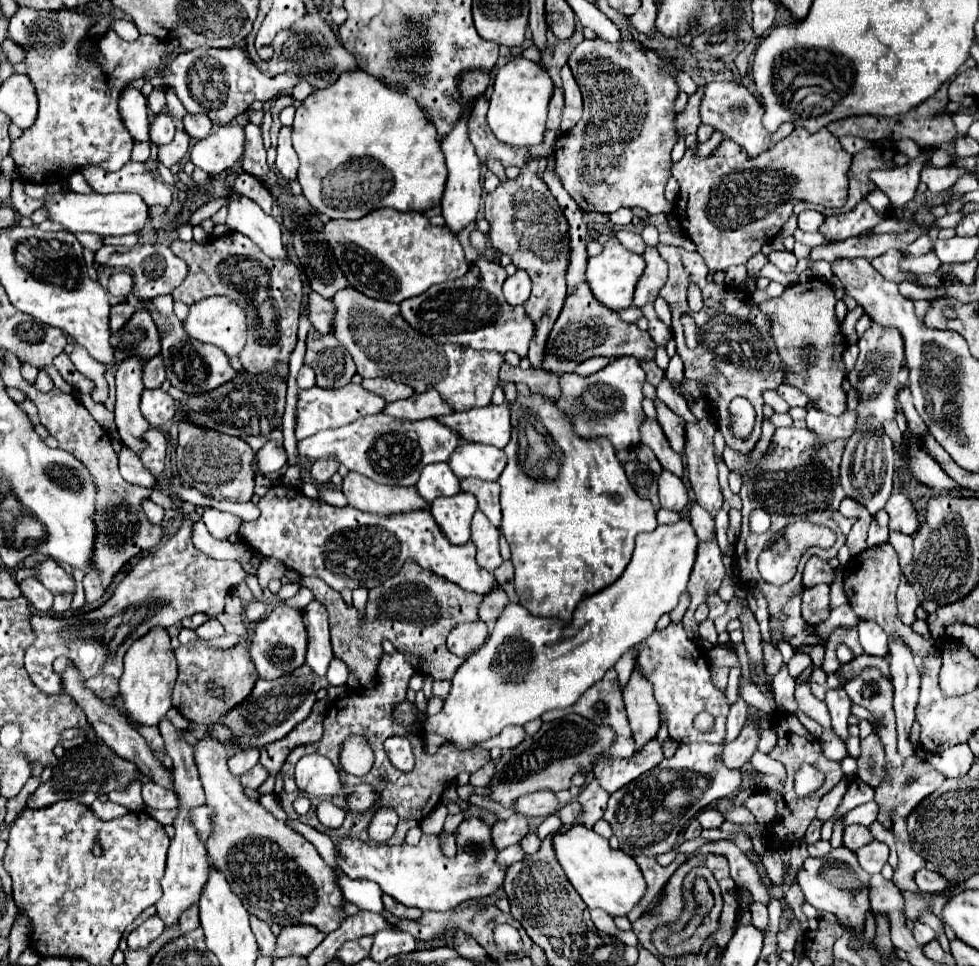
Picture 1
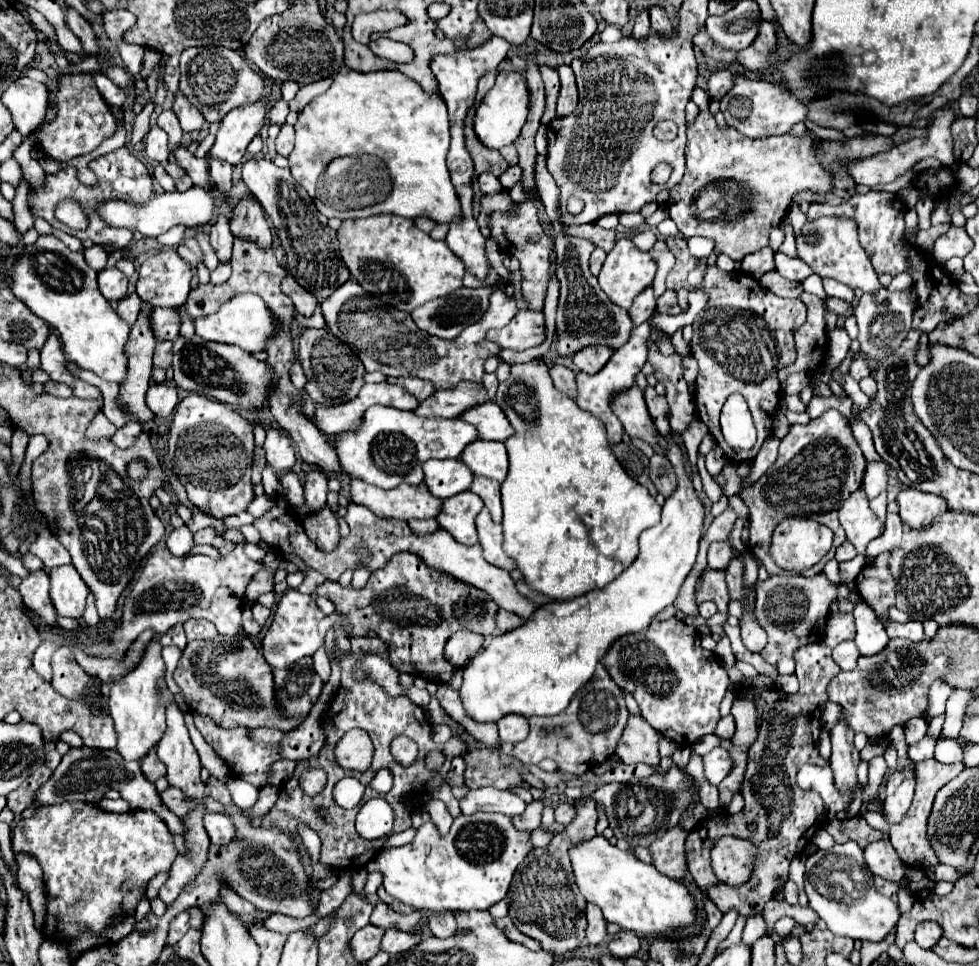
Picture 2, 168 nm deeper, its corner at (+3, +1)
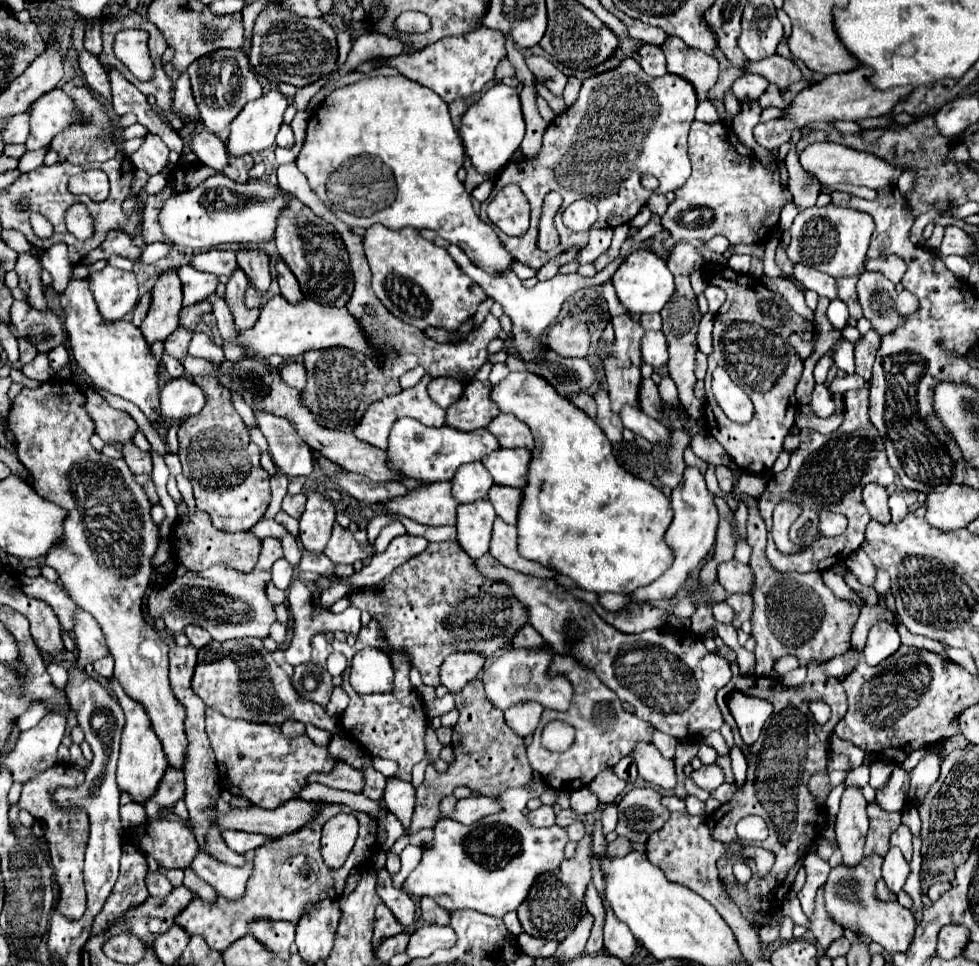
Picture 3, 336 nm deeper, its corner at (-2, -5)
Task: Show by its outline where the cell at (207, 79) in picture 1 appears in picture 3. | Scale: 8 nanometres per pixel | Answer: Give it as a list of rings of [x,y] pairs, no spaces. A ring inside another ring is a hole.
[[[219,50],[201,56],[199,60],[189,64],[187,74],[191,78],[193,96],[201,112],[201,120],[207,126],[207,130],[213,134],[225,132],[225,128],[231,124],[231,120],[241,112],[241,108],[247,102],[263,96],[263,88],[249,66],[249,58],[241,50]]]

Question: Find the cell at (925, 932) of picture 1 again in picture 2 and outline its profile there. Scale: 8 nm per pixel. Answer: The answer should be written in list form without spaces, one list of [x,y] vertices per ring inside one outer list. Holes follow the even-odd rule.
[[[922,922],[916,930],[916,944],[920,948],[932,950],[940,938],[942,938],[942,926],[936,922]]]

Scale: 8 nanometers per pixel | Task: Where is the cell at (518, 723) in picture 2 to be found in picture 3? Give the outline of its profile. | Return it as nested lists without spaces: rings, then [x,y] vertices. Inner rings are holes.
[[[535,702],[529,704],[519,704],[519,706],[511,706],[505,712],[505,722],[507,726],[521,738],[527,738],[533,734],[533,730],[539,724],[539,716],[541,716],[543,708]]]

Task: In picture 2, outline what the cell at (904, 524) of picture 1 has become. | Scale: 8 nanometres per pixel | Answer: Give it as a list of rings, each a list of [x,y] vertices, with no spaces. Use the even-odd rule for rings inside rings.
[[[906,488],[898,494],[900,518],[908,526],[922,528],[932,524],[932,520],[948,510],[948,502],[938,494],[926,494],[914,488]]]

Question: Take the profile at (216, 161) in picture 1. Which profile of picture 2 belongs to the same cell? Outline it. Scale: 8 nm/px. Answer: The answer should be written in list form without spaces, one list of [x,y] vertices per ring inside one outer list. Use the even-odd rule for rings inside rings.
[[[266,96],[254,104],[230,110],[220,122],[210,156],[222,158],[230,164],[240,164],[252,138],[260,134],[266,122],[268,108],[270,108],[270,98]]]

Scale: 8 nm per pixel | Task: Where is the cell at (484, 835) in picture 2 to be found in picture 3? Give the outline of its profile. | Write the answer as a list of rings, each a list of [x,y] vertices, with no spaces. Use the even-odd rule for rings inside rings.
[[[535,782],[531,786],[523,788],[509,788],[507,792],[501,794],[503,802],[503,812],[495,814],[489,820],[479,820],[475,824],[457,824],[455,820],[439,820],[435,824],[435,838],[431,846],[423,846],[423,858],[417,864],[417,868],[409,874],[409,878],[403,884],[403,890],[421,900],[423,896],[431,896],[441,908],[453,912],[455,908],[471,908],[487,916],[503,918],[507,912],[517,910],[517,906],[527,898],[527,892],[541,872],[555,870],[559,862],[563,860],[563,848],[567,844],[567,832],[561,826],[551,826],[551,828],[533,828],[523,814],[525,804],[531,798],[539,798],[547,786],[543,782]]]

